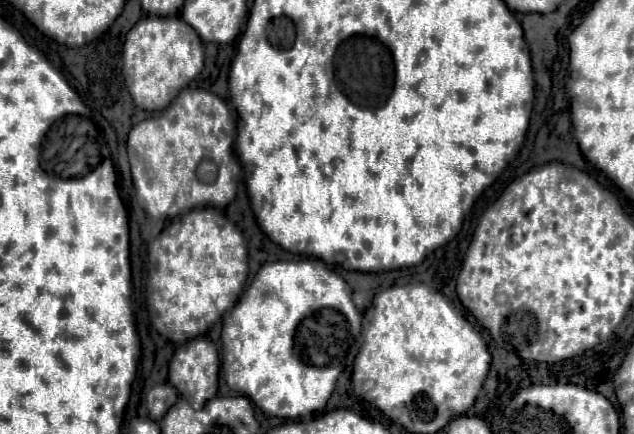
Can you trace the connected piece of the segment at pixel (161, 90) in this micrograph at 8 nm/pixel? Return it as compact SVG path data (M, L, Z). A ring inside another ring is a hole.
M143 17L127 33L123 45L123 77L135 101L145 111L165 109L177 93L203 71L203 41L181 17Z

